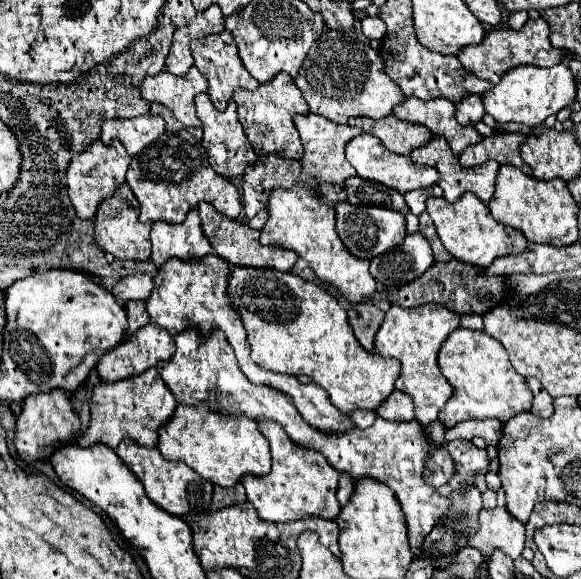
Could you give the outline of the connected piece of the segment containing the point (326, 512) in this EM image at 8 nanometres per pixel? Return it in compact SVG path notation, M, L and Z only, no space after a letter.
M267 421L267 425L259 425L259 431L271 445L273 467L267 477L247 477L247 481L243 481L247 499L255 507L257 515L263 521L271 523L291 523L305 517L335 519L341 511L335 497L339 473L335 473L335 469L331 469L331 465L327 465L327 461L323 461L319 453L295 449L295 445L287 441L287 433L283 433L279 425L271 425L271 421Z

